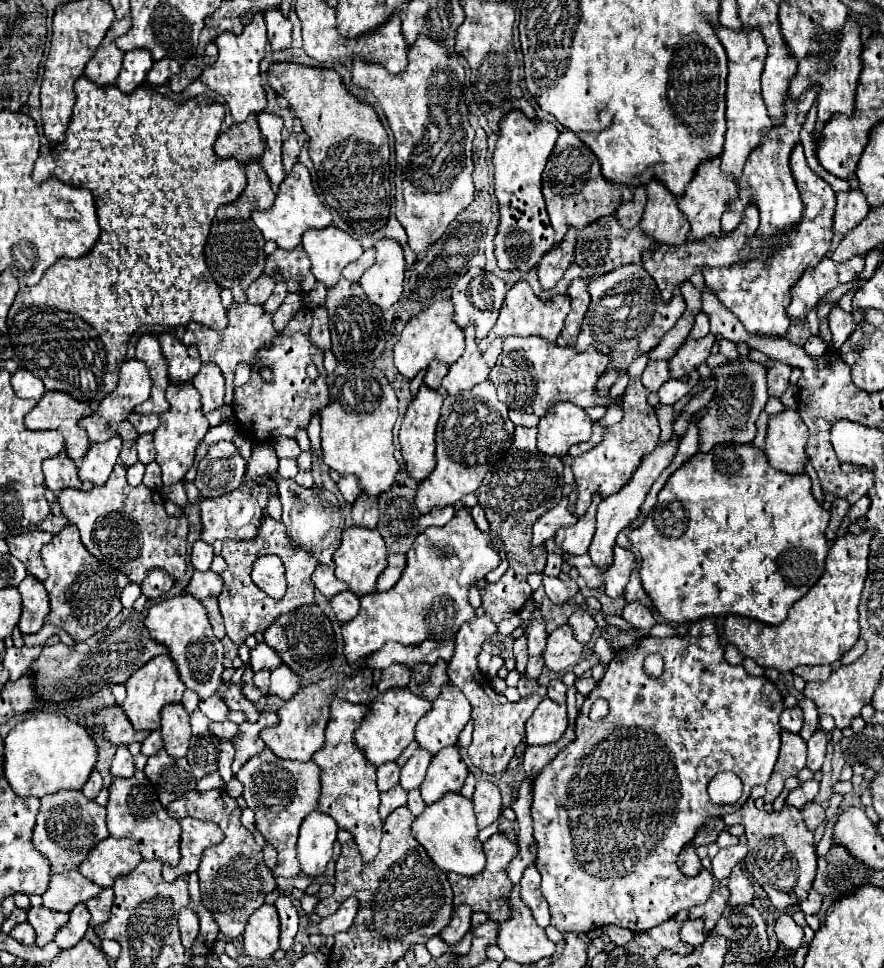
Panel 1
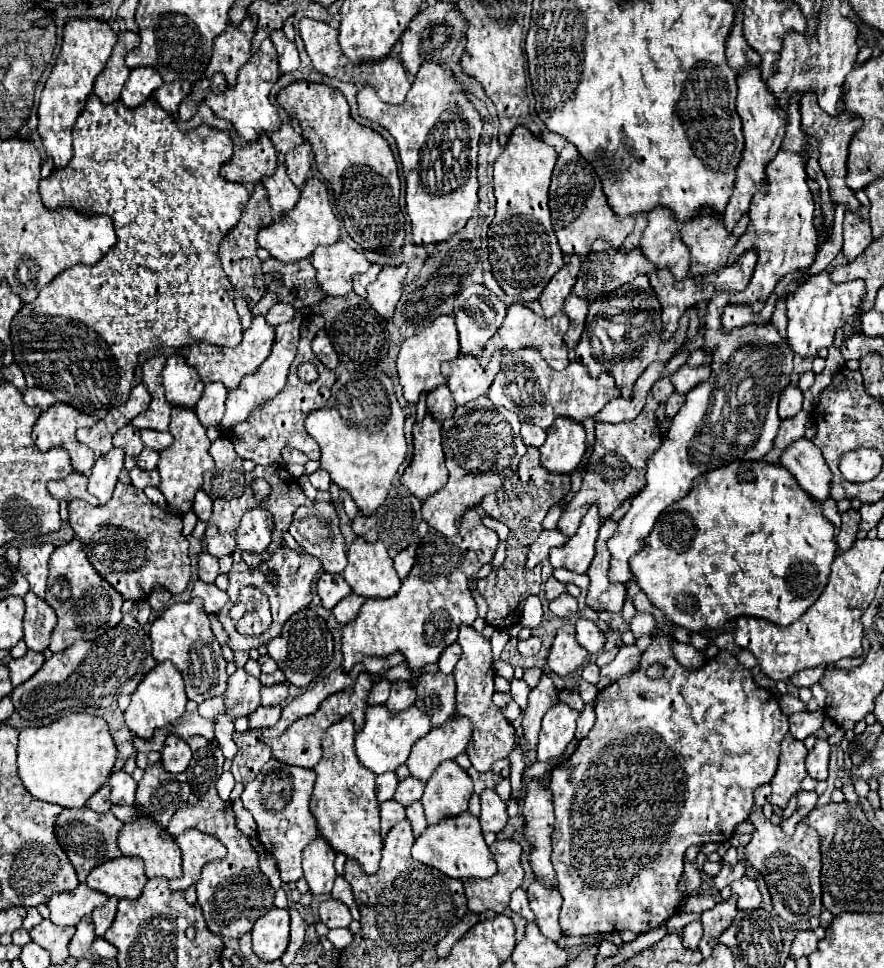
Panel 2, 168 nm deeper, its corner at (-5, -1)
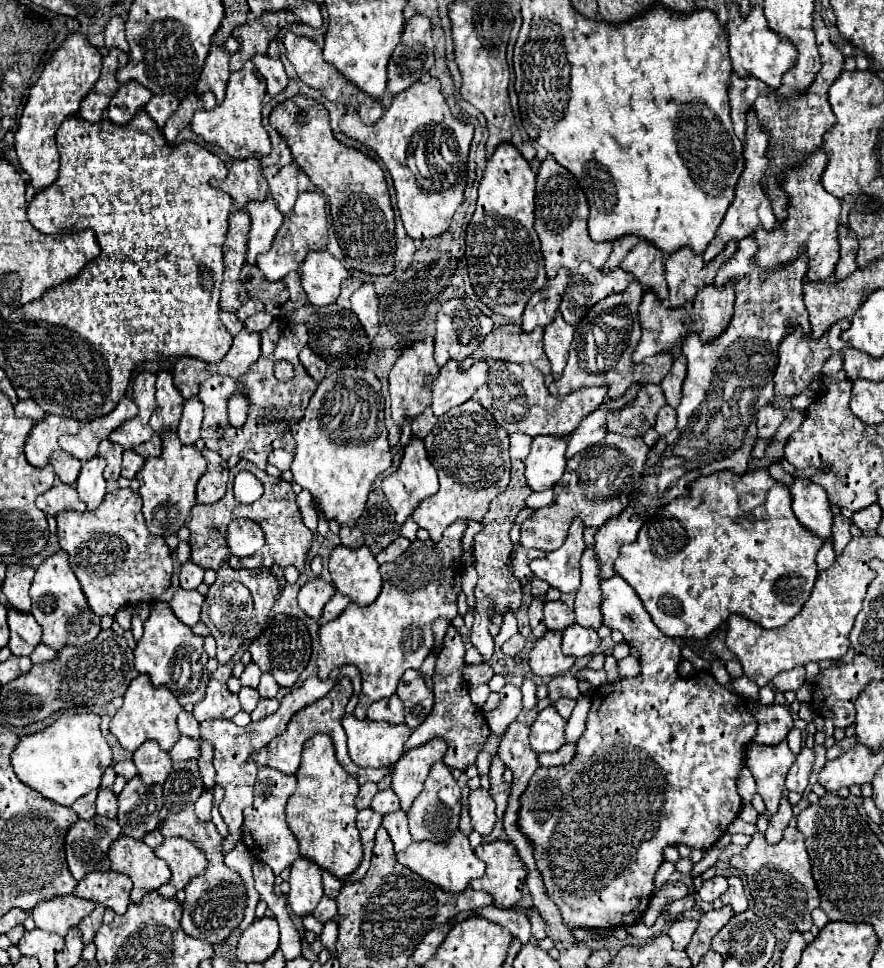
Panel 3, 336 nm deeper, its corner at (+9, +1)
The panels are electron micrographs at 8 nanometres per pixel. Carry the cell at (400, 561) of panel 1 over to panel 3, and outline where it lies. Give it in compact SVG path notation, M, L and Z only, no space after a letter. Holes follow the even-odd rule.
M400 536L400 538L396 538L388 548L384 548L378 556L376 556L376 560L378 560L378 564L386 564L386 562L394 562L406 548L410 546L410 540L408 538L404 538L404 536Z

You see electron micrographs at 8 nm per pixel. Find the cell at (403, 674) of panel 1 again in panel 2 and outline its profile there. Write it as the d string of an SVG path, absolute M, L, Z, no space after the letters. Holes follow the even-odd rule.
M398 680L398 682L392 682L392 690L390 690L390 698L388 698L388 710L394 712L400 712L400 710L408 710L408 706L414 706L414 700L416 700L416 690L404 682L404 680Z

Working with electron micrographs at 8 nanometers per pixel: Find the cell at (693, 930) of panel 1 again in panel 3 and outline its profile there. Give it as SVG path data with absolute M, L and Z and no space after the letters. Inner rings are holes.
M678 918L676 922L672 922L672 926L668 928L668 936L672 938L674 948L676 948L676 950L684 950L684 948L688 946L694 930L696 930L696 920Z

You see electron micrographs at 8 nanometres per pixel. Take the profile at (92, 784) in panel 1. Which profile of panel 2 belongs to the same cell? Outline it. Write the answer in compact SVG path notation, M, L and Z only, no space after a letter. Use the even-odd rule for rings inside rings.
M108 784L102 786L102 788L88 800L88 806L90 806L94 812L98 812L98 814L108 812L108 810L112 808L112 804L110 804L110 786L108 786Z

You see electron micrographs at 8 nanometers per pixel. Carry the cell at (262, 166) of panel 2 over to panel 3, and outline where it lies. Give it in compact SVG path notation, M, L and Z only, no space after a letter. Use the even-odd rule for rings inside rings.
M256 156L234 160L224 180L212 180L214 188L230 194L236 200L236 208L246 208L248 200L264 200L268 196L268 182L262 176L262 166Z

